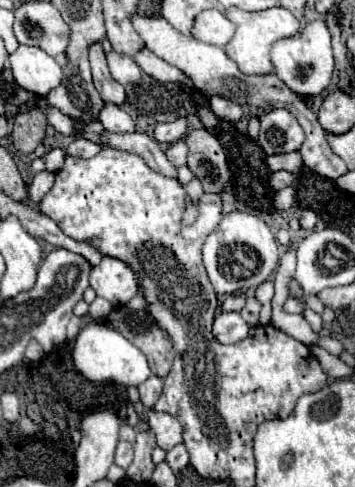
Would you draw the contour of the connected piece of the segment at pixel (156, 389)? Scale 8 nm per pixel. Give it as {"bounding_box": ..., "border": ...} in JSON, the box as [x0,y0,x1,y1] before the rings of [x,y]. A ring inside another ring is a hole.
{"bounding_box":[138,376,162,408],"border":[[[150,376],[146,382],[142,382],[140,386],[138,386],[138,390],[140,390],[140,400],[142,400],[142,404],[144,406],[148,406],[148,408],[152,408],[154,406],[154,402],[160,398],[160,394],[162,394],[162,378],[160,376]]]}

